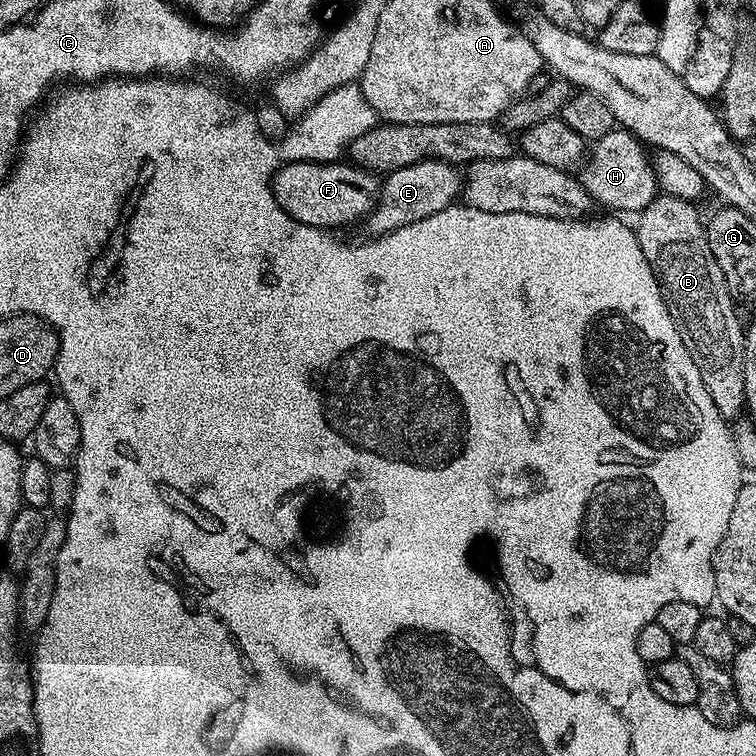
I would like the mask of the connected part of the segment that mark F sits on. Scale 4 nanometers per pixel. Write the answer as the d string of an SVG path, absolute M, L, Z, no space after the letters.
M299 160L294 164L284 164L272 177L272 193L278 206L282 206L282 210L286 210L290 218L306 226L325 230L344 228L355 220L363 221L376 207L380 186L381 181L367 168L351 162L321 164L311 160Z

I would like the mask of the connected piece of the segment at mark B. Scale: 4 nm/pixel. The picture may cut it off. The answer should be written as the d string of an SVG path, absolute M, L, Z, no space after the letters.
M657 195L655 200L639 213L634 231L638 238L638 246L642 246L642 254L660 283L660 293L664 295L666 306L670 310L670 318L674 318L674 326L690 354L694 358L694 366L698 366L698 374L714 402L718 406L718 414L725 421L732 422L739 412L745 411L744 403L744 334L745 325L740 325L740 316L736 313L734 297L723 277L722 269L715 261L707 241L705 221L700 221L697 205L690 200L679 200L673 196Z

